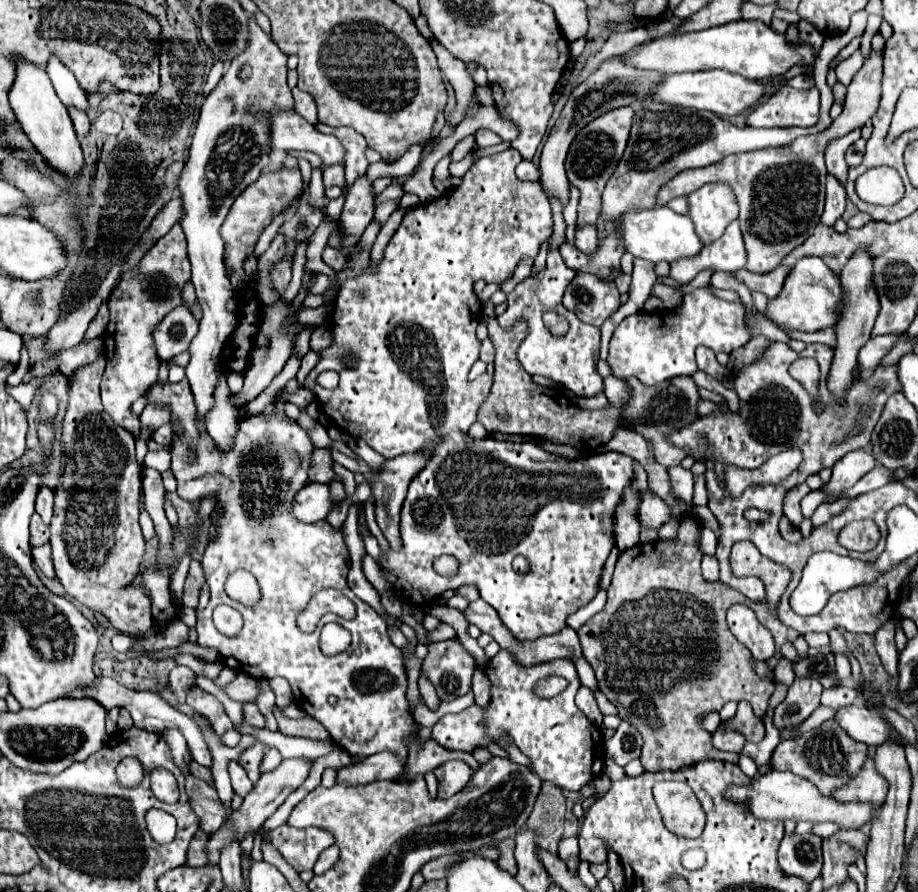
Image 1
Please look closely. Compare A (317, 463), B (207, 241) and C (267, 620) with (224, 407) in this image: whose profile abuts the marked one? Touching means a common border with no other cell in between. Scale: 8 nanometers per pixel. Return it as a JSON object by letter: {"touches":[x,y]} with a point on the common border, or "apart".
{"A":"apart","B":{"touches":[212,408]},"C":{"touches":[233,439]}}

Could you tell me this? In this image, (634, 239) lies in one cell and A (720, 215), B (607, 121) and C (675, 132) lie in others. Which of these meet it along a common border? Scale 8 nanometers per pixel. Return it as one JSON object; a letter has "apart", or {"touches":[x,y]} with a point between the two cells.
{"A":{"touches":[694,230]},"B":"apart","C":{"touches":[631,210]}}

